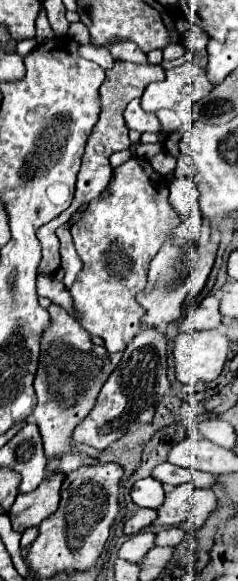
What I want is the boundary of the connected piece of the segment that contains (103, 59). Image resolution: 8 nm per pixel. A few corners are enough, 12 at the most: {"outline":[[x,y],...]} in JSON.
{"outline":[[85,45],[85,59],[97,61],[103,69],[115,63],[107,49]]}

